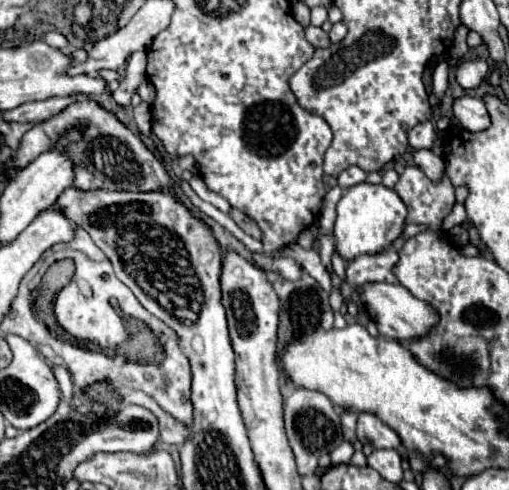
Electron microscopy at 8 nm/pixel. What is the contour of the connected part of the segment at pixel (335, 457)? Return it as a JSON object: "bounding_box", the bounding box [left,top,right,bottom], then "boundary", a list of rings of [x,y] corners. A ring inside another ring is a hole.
{"bounding_box":[331,442,353,464],"boundary":[[[343,442],[339,448],[335,448],[335,450],[331,452],[331,462],[333,462],[333,464],[349,462],[351,454],[353,454],[353,446],[351,446],[351,442]]]}

